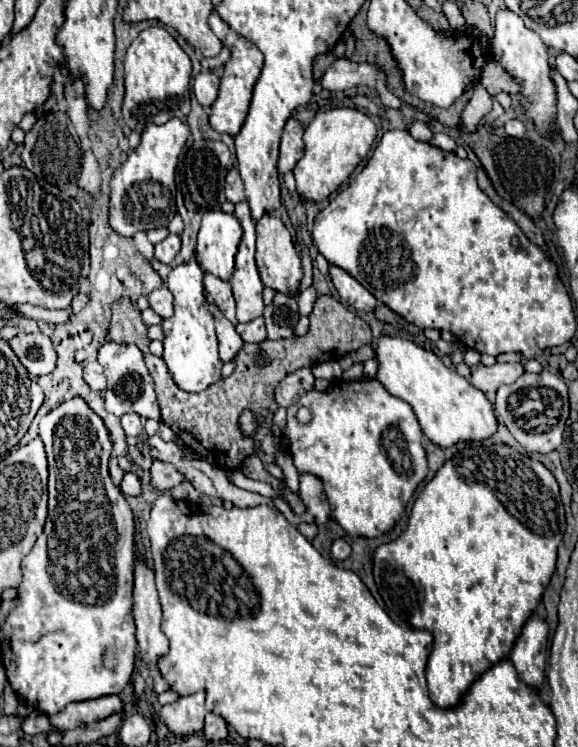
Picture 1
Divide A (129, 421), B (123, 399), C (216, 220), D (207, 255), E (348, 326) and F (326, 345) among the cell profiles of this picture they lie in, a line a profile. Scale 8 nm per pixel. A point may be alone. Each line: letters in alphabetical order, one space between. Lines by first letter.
A
B
C D
E F

